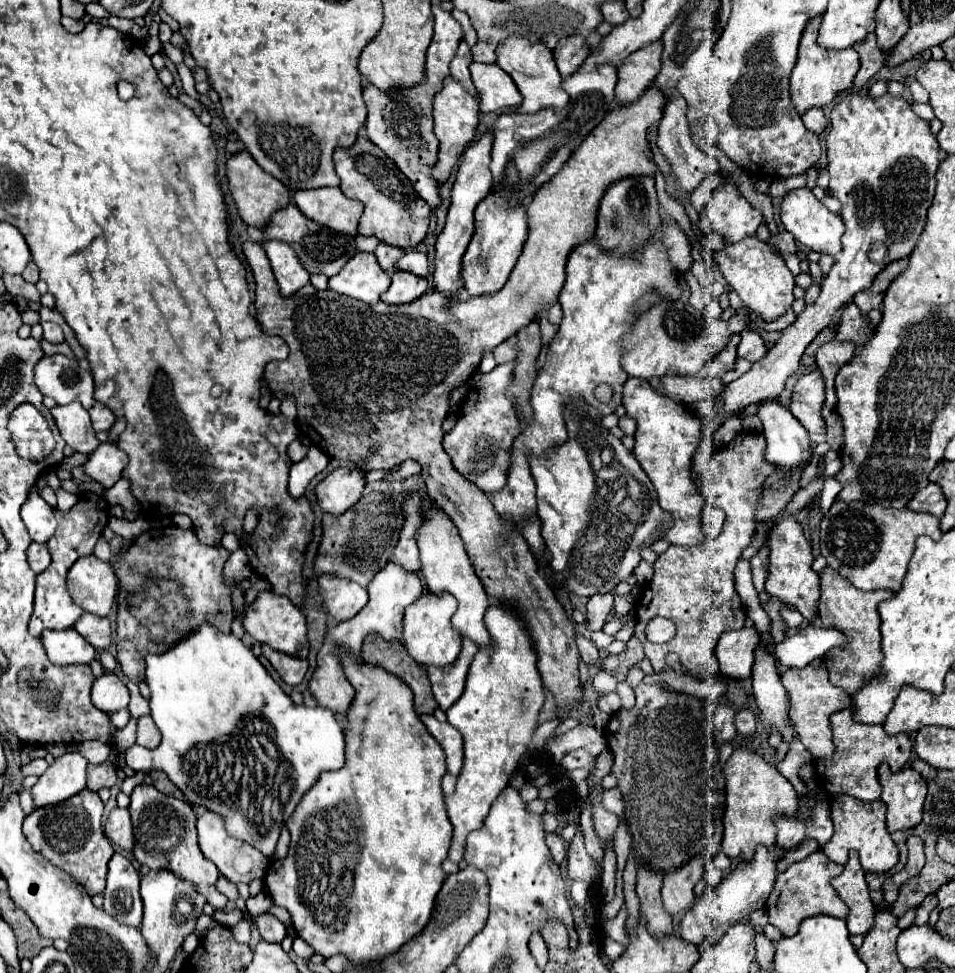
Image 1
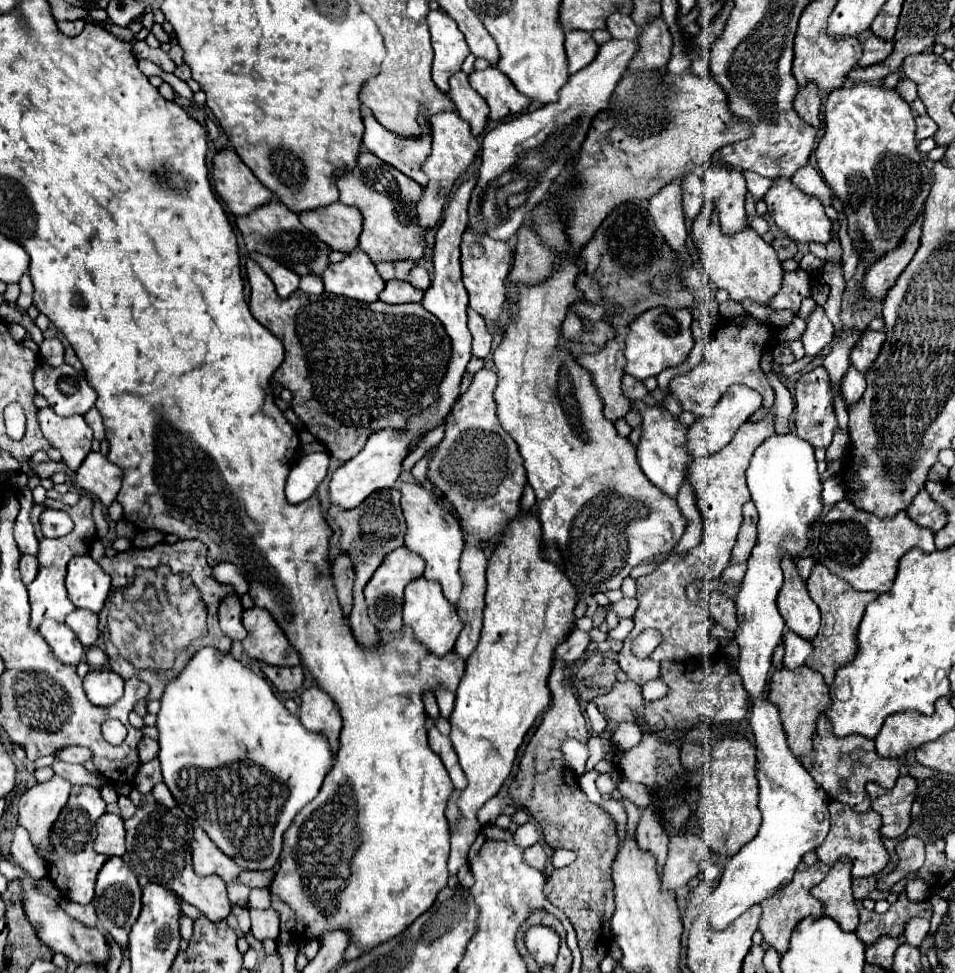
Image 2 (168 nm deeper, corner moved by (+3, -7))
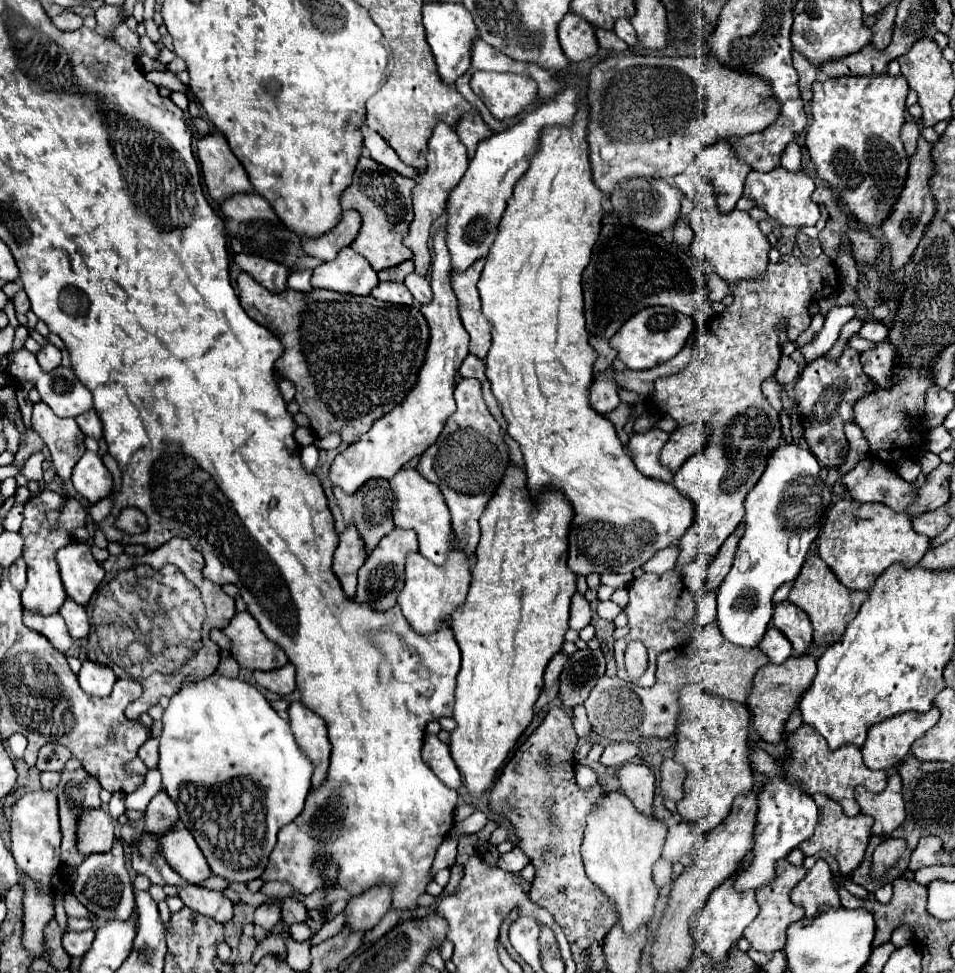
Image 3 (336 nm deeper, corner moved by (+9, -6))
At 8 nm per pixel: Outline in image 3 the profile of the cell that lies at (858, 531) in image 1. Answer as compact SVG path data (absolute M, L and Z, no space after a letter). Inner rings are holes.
M851 497L839 499L827 509L823 531L821 531L821 537L817 539L817 553L831 567L837 579L849 589L865 589L865 591L875 583L875 579L885 569L889 569L893 563L903 563L905 557L911 557L911 567L915 567L923 559L927 547L929 547L929 539L913 531L911 517L907 513L895 513L889 507L877 505L877 503L859 503Z

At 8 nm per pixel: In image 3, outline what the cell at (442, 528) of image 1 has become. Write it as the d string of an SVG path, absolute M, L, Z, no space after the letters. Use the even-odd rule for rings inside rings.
M401 469L389 483L391 483L391 491L395 493L395 503L393 503L395 525L401 529L413 529L417 533L421 555L425 555L437 565L445 563L445 555L449 551L451 515L437 485L425 481L417 469Z

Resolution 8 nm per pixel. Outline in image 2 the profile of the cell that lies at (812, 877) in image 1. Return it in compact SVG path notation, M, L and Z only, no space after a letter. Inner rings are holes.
M817 862L813 866L807 866L807 864L799 864L791 884L787 884L785 888L781 888L779 892L775 892L771 898L763 900L761 904L761 920L759 920L759 930L763 932L763 940L773 946L779 954L783 954L787 948L789 948L789 938L791 938L791 932L793 928L807 916L823 916L825 914L825 904L819 902L819 898L815 898L811 894L811 888L817 886L829 872L829 866L823 864L823 862Z

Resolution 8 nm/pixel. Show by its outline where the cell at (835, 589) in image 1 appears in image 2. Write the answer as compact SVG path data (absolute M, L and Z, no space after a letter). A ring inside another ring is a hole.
M817 564L811 570L811 576L807 578L807 588L809 588L811 598L817 602L819 610L821 610L821 628L819 628L819 634L811 640L811 644L815 646L815 652L813 652L811 660L807 660L807 666L821 672L825 682L831 686L835 680L835 672L857 656L859 624L863 620L867 604L873 602L879 594L855 590L851 584L847 584L845 580L831 574L823 564Z

